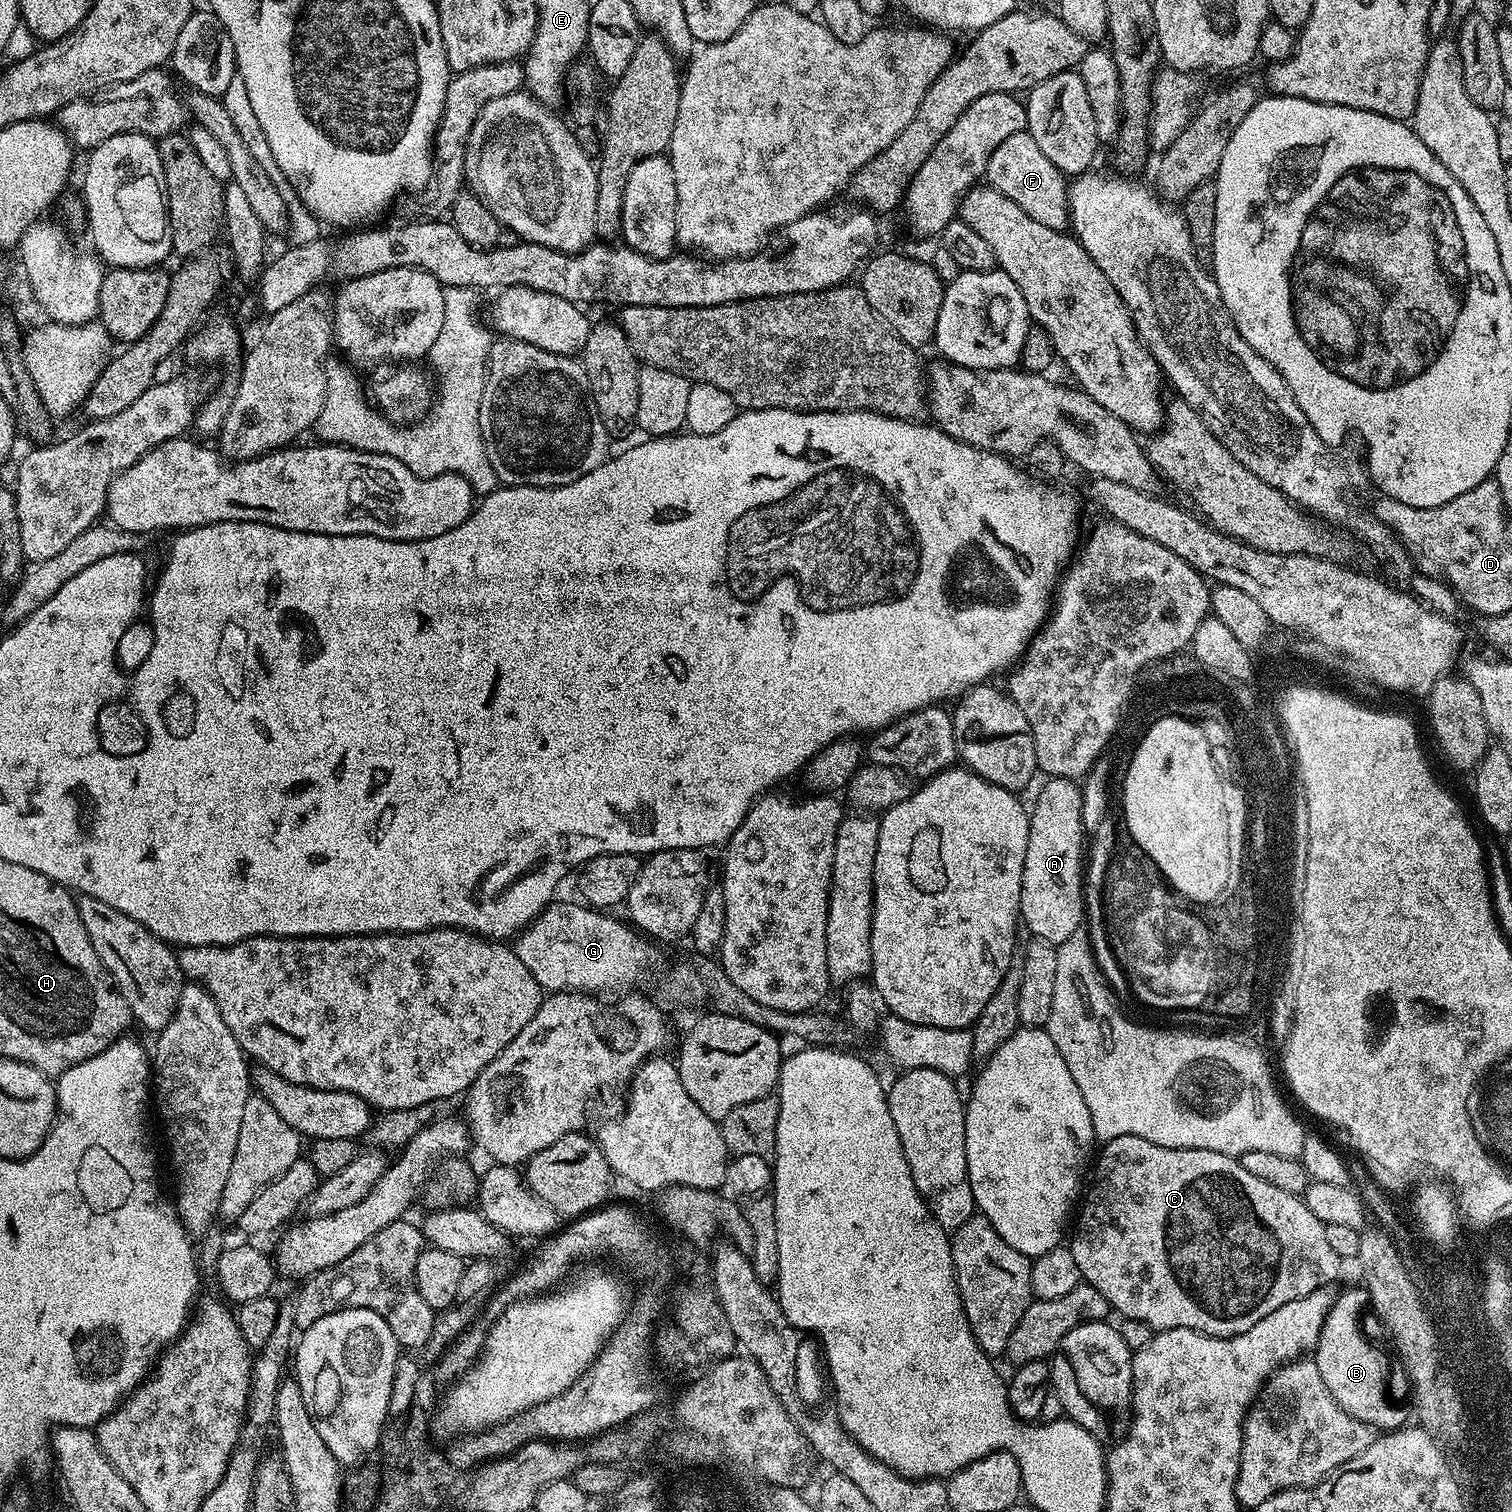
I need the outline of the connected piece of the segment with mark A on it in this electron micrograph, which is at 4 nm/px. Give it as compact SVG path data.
M1053 776L1043 782L1045 784L1041 786L1036 801L1030 804L1020 918L1023 927L1028 927L1035 939L1059 946L1085 923L1086 867L1077 859L1086 855L1080 851L1080 840L1086 836L1083 798L1077 781Z

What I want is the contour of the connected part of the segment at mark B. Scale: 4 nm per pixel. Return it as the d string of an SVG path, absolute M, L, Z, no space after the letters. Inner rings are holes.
M1364 1286L1348 1288L1341 1296L1339 1293L1322 1326L1314 1359L1322 1382L1326 1382L1326 1390L1330 1390L1334 1402L1338 1402L1346 1414L1374 1430L1395 1430L1409 1423L1410 1412L1407 1407L1399 1408L1388 1401L1388 1360L1383 1350L1375 1348L1360 1329L1360 1311L1368 1307L1368 1291Z

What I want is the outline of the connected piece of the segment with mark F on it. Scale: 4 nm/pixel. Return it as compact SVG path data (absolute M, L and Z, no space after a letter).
M1027 130L1010 134L998 150L994 150L988 159L986 180L991 187L998 189L1010 202L1018 202L1030 218L1042 222L1042 226L1050 226L1050 230L1065 231L1070 224L1070 209L1068 207L1069 181L1063 172L1042 154L1038 142Z

